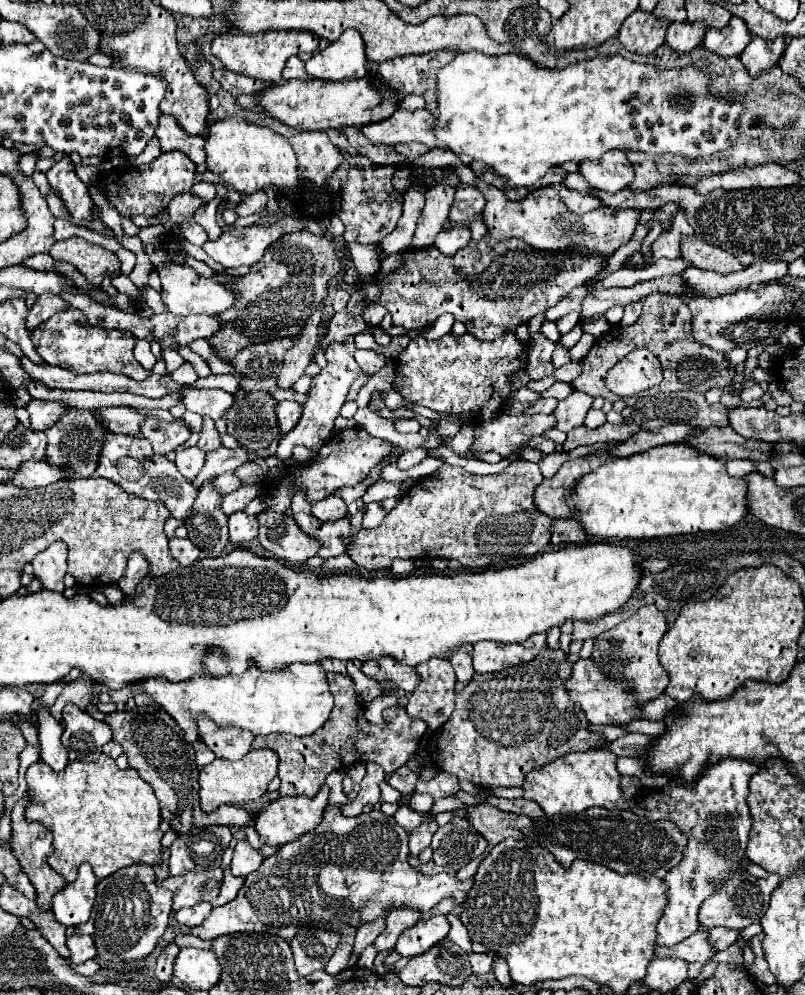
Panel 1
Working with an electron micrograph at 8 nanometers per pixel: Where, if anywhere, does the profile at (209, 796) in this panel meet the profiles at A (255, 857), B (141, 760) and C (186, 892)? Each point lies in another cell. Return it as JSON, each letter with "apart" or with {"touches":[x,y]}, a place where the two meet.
{"A":"apart","B":{"touches":[198,796]},"C":"apart"}

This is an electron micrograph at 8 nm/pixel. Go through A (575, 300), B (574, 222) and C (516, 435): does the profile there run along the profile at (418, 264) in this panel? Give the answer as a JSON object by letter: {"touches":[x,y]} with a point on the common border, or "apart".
{"A":{"touches":[563,298]},"B":{"touches":[544,249]},"C":"apart"}

